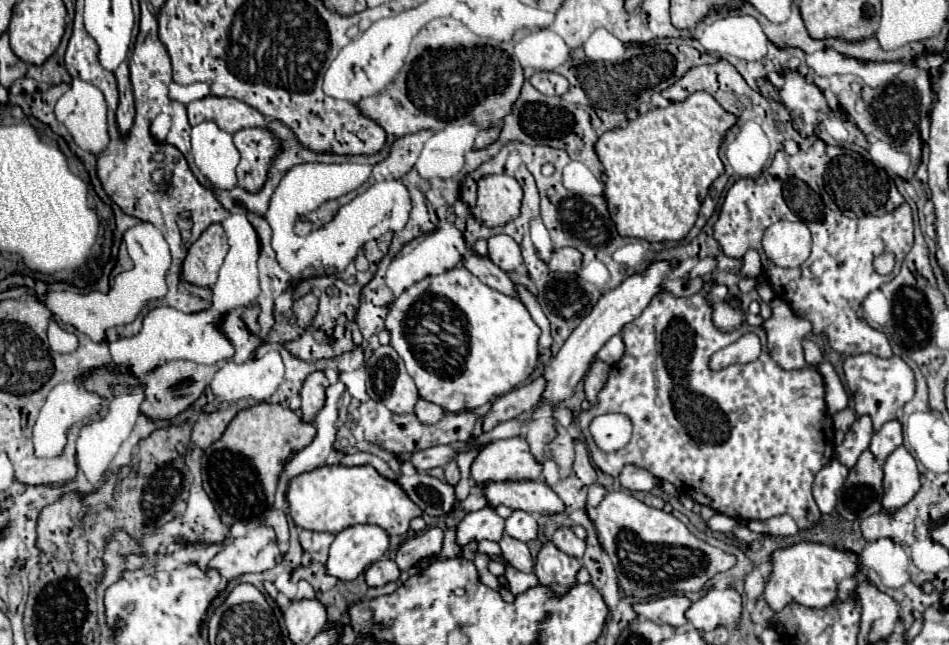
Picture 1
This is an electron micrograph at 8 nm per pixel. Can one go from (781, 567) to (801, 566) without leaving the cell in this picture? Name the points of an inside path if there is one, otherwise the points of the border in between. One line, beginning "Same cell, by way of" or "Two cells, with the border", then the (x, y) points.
Same cell, by way of (791, 566)

